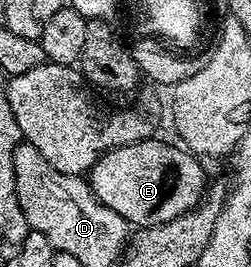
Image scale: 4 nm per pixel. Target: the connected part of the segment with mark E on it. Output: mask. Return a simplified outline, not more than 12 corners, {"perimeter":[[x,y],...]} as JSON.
{"perimeter":[[175,142],[110,148],[87,172],[133,228],[192,211],[204,167]]}

